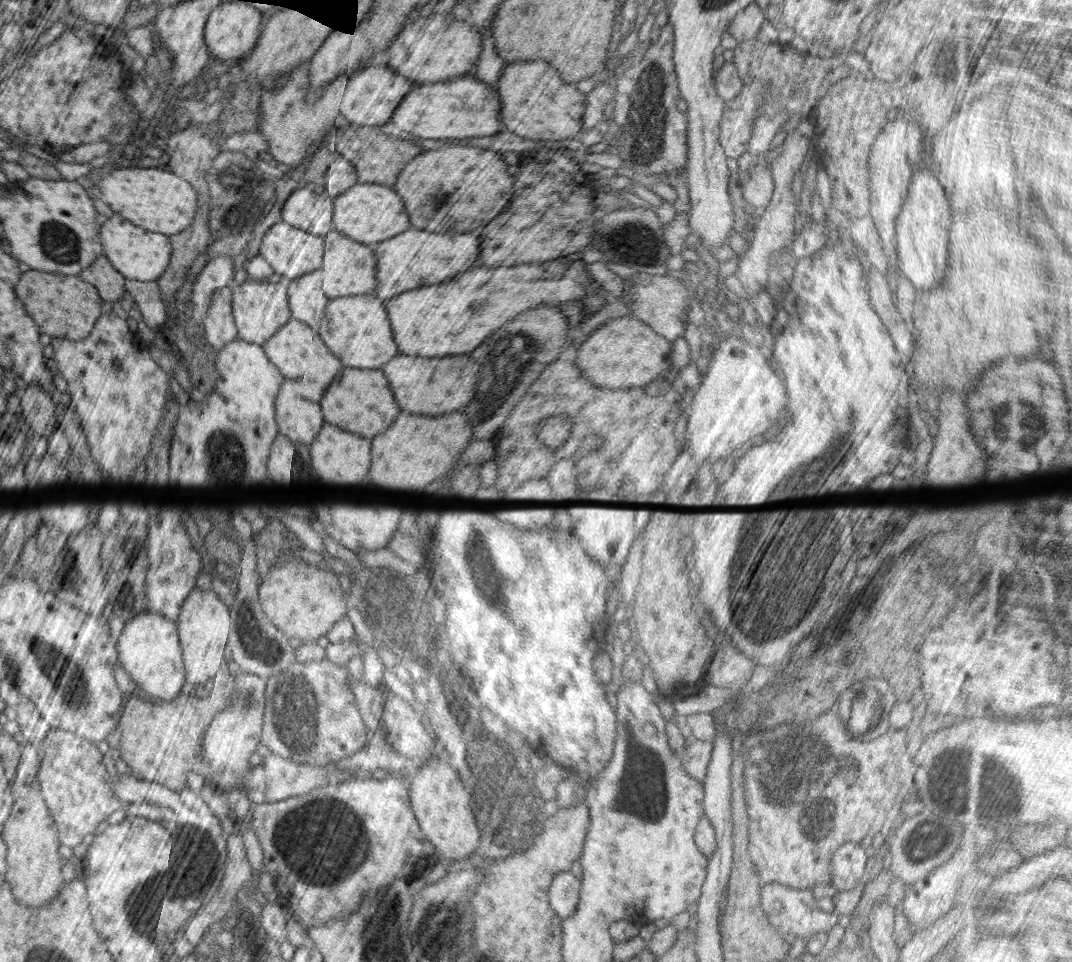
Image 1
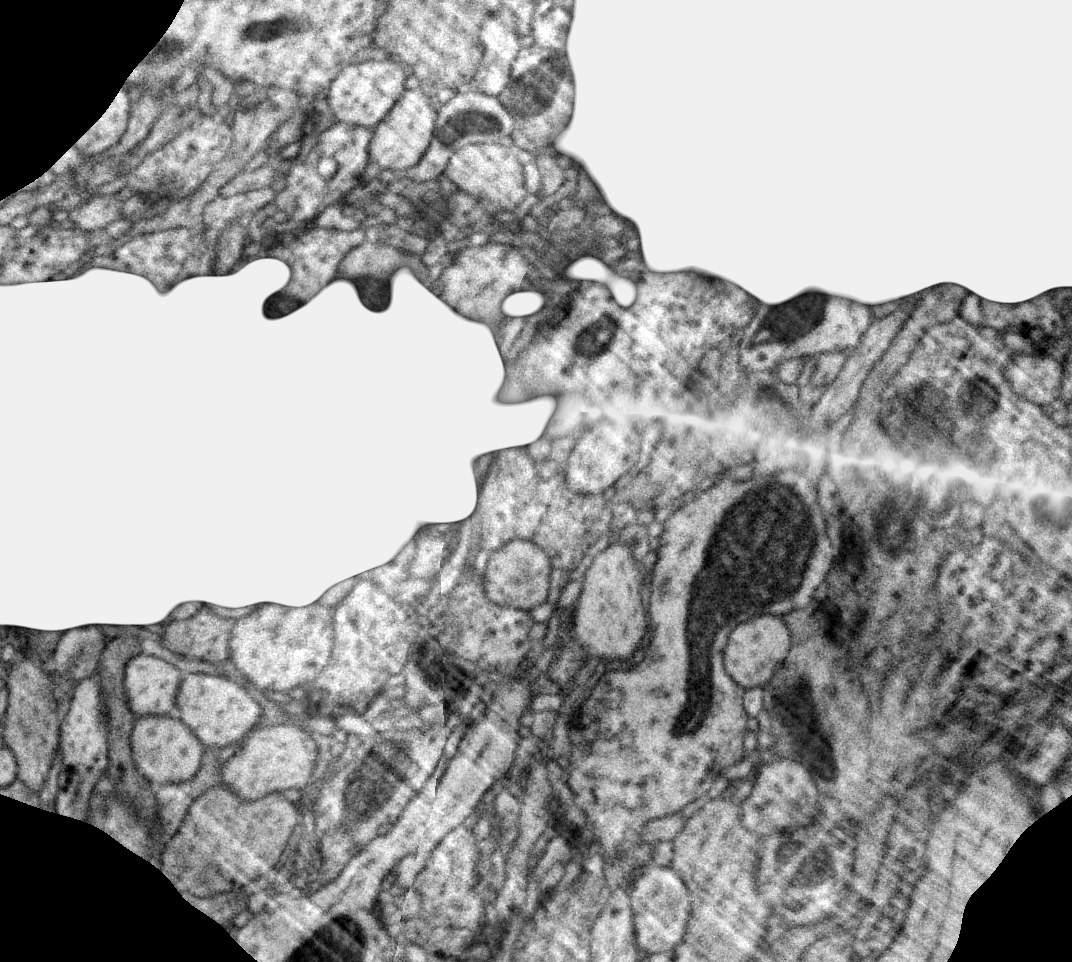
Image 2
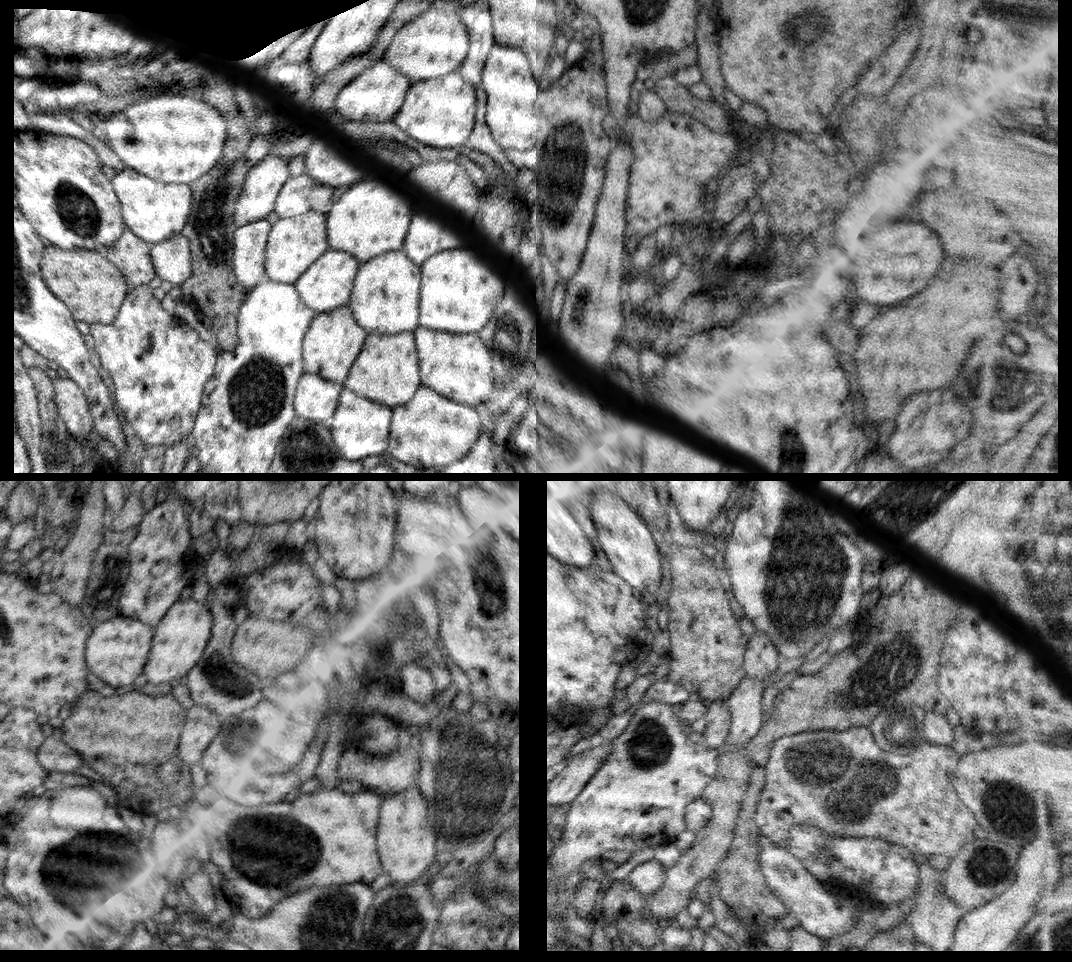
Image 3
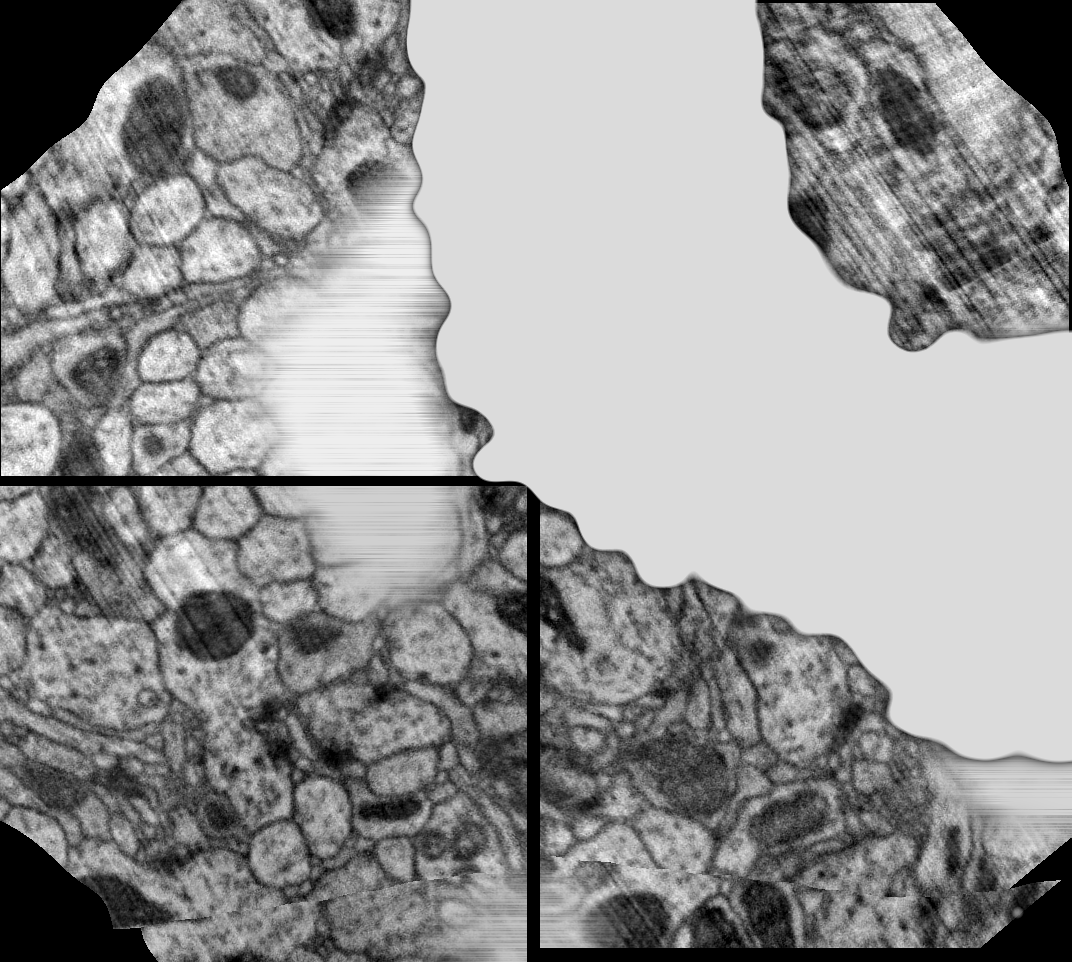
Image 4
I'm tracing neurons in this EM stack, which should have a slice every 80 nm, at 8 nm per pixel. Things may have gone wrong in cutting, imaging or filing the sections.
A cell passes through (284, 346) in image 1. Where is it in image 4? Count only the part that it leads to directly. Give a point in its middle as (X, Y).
(228, 510)

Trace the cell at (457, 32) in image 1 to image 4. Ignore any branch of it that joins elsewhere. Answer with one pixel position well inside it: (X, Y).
(166, 212)

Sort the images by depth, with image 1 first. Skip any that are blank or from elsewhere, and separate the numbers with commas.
1, 2, 3, 4

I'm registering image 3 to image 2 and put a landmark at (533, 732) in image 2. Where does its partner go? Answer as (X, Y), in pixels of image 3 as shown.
(621, 364)

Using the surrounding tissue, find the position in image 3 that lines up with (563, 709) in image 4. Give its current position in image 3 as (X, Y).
(426, 646)

